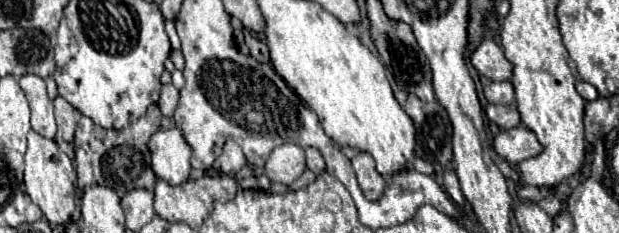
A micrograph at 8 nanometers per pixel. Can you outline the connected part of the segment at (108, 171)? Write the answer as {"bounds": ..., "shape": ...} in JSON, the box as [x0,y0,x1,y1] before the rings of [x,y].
{"bounds":[74,104,162,196],"shape":[[[152,104],[142,118],[138,118],[134,124],[122,130],[104,130],[102,126],[94,124],[88,116],[80,116],[76,126],[76,136],[74,136],[74,154],[76,154],[74,162],[78,172],[76,186],[80,190],[88,188],[90,184],[110,186],[120,196],[136,188],[152,190],[156,182],[156,174],[150,168],[148,140],[156,130],[160,130],[160,118],[162,118],[162,112],[156,104]]]}

